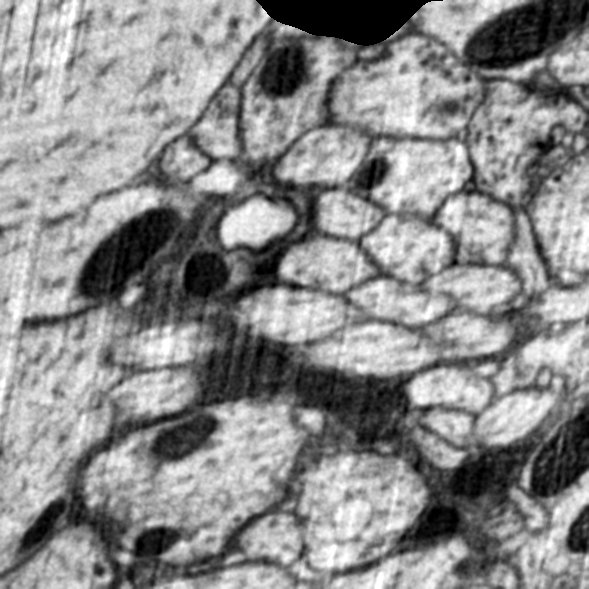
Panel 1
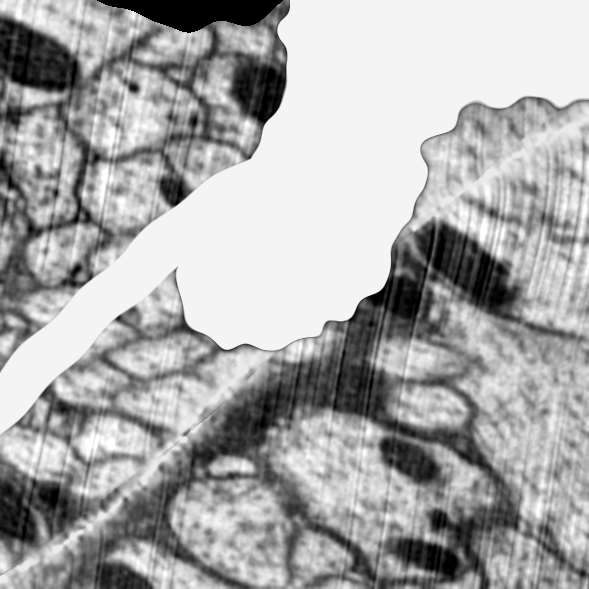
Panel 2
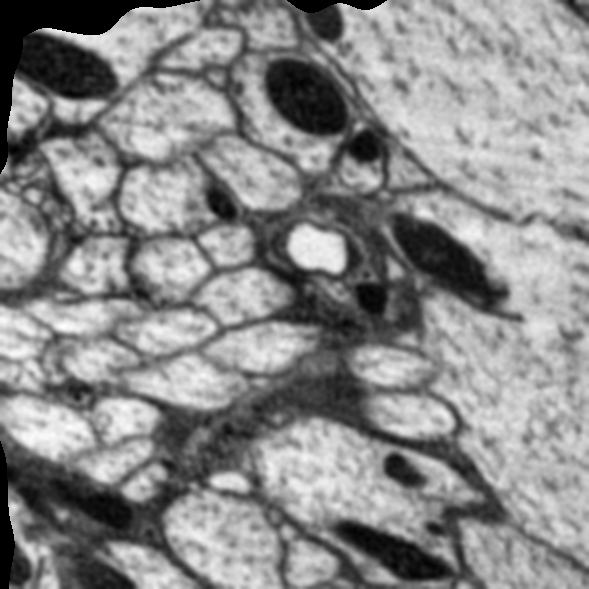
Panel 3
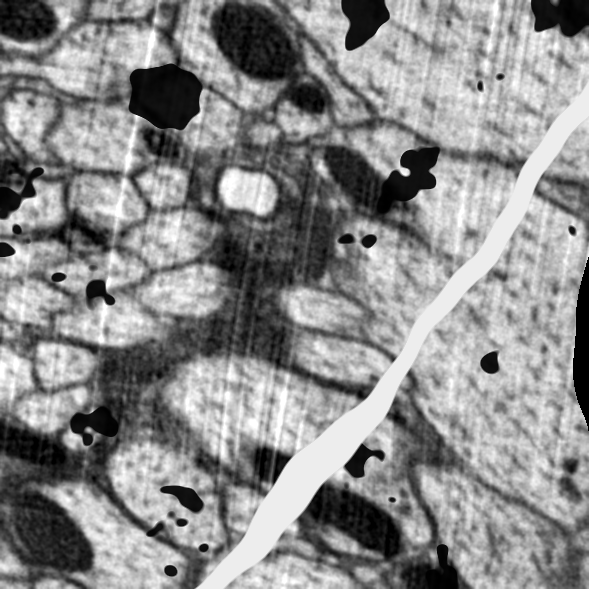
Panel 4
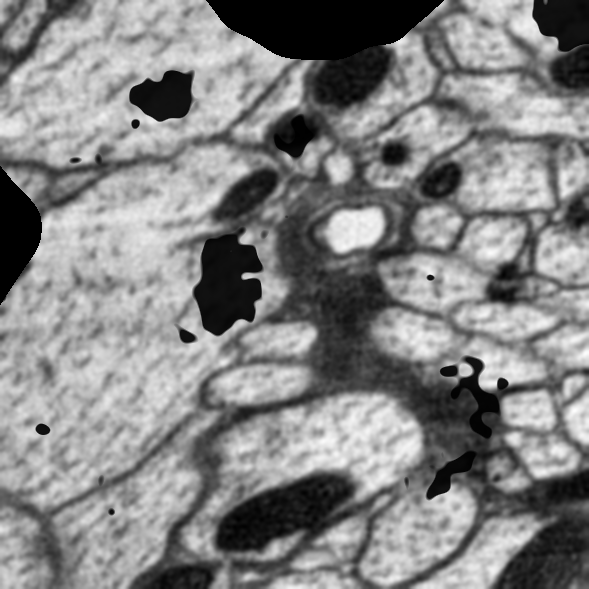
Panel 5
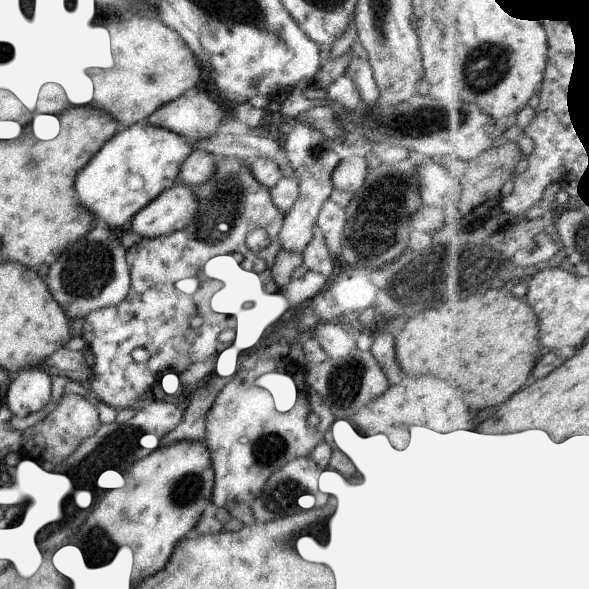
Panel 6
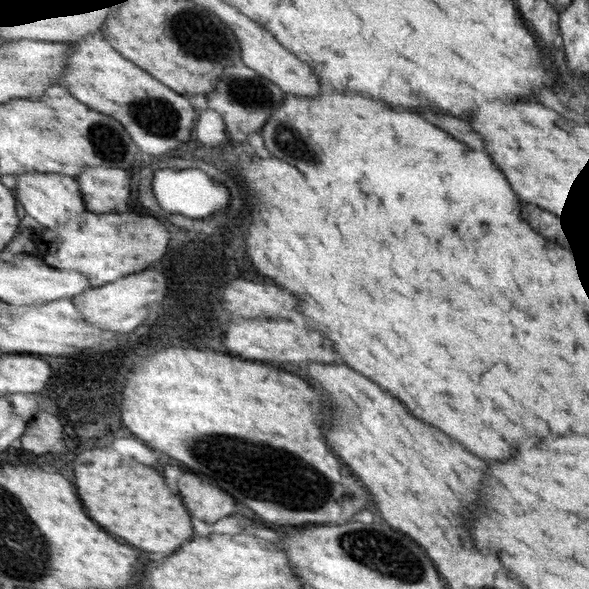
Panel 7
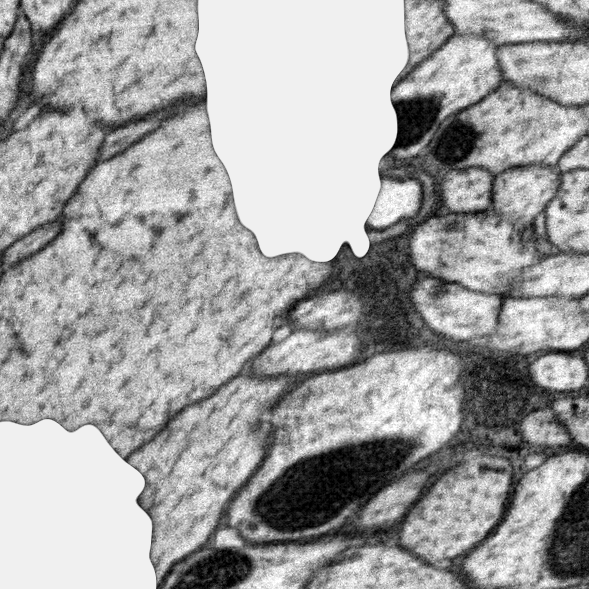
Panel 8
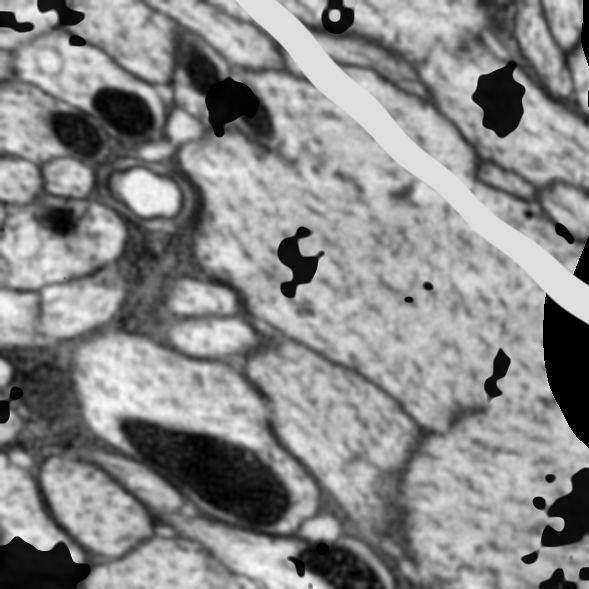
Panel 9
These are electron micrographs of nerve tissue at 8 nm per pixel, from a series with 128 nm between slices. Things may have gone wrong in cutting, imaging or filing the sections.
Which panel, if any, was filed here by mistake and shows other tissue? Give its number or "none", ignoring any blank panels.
6

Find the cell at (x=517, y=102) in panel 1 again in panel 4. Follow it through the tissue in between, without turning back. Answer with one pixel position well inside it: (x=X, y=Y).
(x=28, y=117)

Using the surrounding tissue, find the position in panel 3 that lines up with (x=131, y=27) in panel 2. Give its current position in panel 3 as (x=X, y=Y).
(x=183, y=39)

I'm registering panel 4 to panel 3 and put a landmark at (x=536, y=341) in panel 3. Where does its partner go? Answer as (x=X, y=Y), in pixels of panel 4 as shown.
(x=512, y=308)

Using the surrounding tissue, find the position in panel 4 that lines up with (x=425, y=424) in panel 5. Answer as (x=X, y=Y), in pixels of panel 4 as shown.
(x=144, y=377)

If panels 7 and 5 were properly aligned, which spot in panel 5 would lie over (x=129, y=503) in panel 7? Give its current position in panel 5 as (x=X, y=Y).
(x=436, y=536)

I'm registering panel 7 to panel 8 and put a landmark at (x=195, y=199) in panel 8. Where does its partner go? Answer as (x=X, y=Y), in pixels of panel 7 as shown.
(x=355, y=173)

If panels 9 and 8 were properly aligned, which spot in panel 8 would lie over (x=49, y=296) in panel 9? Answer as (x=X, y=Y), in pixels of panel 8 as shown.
(x=510, y=299)

